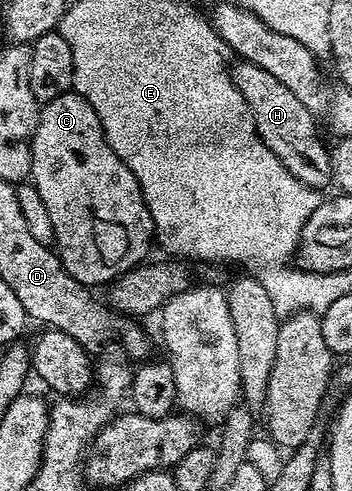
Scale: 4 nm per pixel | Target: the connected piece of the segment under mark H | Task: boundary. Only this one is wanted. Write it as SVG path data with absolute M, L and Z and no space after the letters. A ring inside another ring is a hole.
M237 59L232 62L231 72L235 87L239 87L239 95L243 95L249 114L253 116L259 139L271 147L275 159L279 159L279 163L299 179L299 183L318 191L324 190L324 185L328 186L333 180L333 158L330 146L325 146L317 134L318 118L307 111L301 100L284 83L279 83L275 75L263 71L263 67Z

